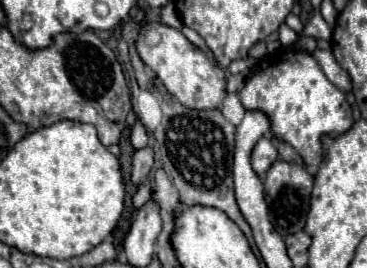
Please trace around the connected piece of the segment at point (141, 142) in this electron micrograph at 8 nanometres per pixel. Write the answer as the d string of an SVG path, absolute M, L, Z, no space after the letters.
M136 119L134 127L132 127L132 145L138 149L138 147L144 147L148 143L148 133L144 129L144 125L140 123L140 119Z

